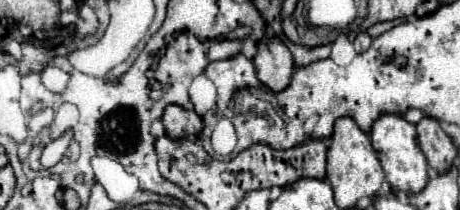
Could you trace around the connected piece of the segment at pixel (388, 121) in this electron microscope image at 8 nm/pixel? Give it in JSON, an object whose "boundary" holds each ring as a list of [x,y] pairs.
{"boundary":[[[381,114],[369,132],[373,148],[379,154],[379,162],[385,170],[385,178],[391,184],[393,190],[405,192],[405,194],[415,194],[425,188],[429,176],[427,176],[427,160],[425,154],[421,152],[417,144],[417,132],[415,124],[407,122],[401,114]]]}

